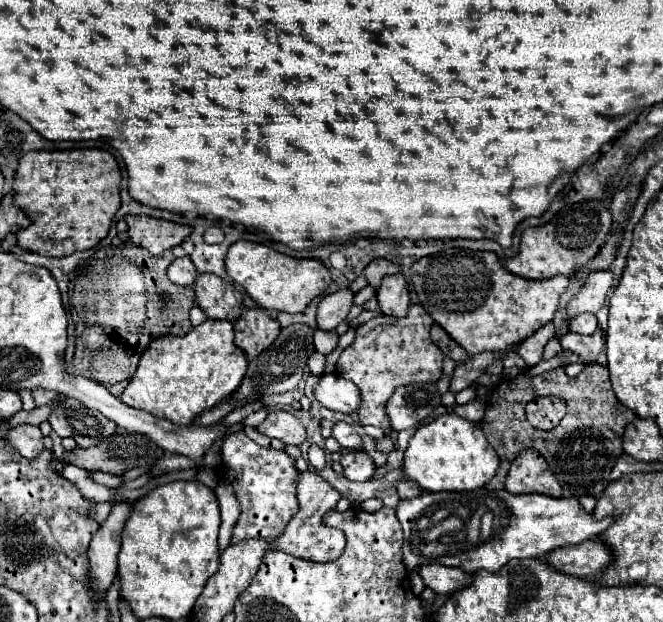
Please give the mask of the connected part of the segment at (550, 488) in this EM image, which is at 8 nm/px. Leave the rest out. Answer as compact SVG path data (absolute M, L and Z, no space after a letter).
M524 449L512 461L504 489L512 495L520 493L544 493L552 497L562 495L562 487L548 469L548 463L534 449Z

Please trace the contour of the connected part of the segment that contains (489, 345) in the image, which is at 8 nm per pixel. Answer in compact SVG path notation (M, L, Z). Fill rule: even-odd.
M448 249L414 261L410 271L420 305L468 355L504 351L530 337L554 319L558 299L568 287L568 277L564 275L540 281L518 277L492 251Z

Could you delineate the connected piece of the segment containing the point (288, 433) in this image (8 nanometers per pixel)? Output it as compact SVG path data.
M270 411L266 421L262 425L258 425L256 429L260 433L264 433L266 437L274 437L274 439L280 439L282 443L290 443L290 445L300 445L306 439L304 425L286 411Z

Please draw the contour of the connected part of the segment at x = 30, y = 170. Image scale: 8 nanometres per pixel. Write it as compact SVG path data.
M70 149L70 151L28 151L14 175L14 205L20 207L32 223L16 233L18 245L48 257L64 257L74 251L94 247L110 231L112 217L120 207L120 169L116 159L104 149Z

